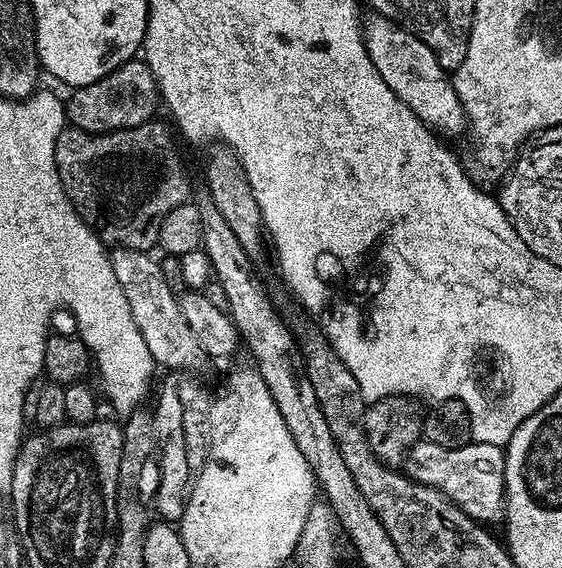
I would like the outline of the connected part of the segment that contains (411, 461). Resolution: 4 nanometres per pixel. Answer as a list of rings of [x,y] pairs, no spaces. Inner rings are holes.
[[[423,439],[412,448],[406,462],[406,472],[413,481],[434,487],[451,499],[467,517],[477,523],[503,522],[506,517],[504,496],[505,450],[498,445],[473,441],[466,447],[438,447]]]

